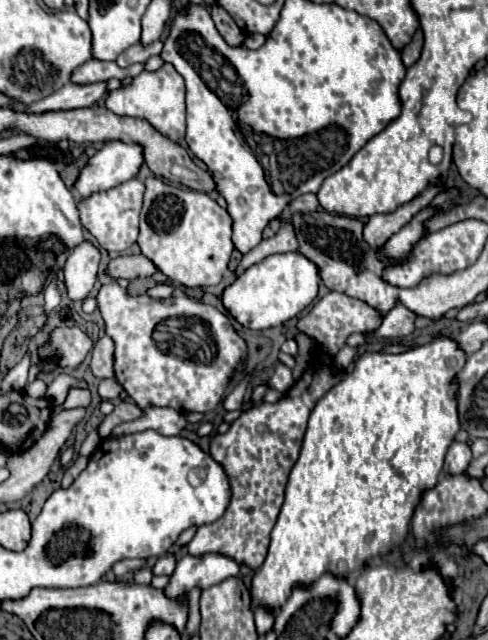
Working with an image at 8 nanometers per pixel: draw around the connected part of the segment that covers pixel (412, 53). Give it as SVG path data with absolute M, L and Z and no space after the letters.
M418 29L412 37L412 41L400 51L400 57L402 57L402 63L406 67L410 67L418 57L420 57L420 51L422 51L422 31Z

